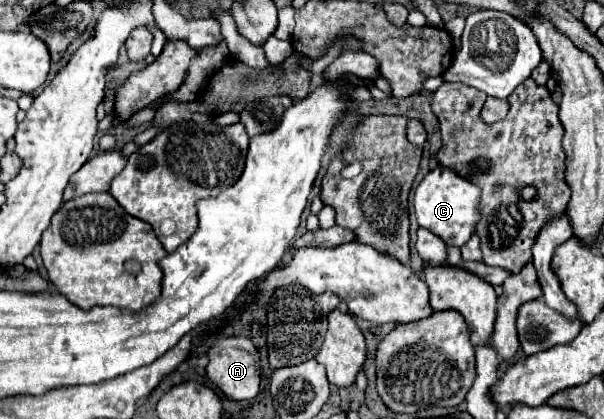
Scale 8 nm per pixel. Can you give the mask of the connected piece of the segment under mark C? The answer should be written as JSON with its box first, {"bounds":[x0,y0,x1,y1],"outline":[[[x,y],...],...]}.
{"bounds":[414,164,480,246],"outline":[[[438,164],[422,178],[416,194],[418,196],[414,196],[414,208],[416,208],[418,224],[422,228],[428,228],[436,236],[440,236],[446,244],[462,246],[464,242],[468,242],[468,238],[474,234],[476,220],[480,218],[478,214],[480,190],[472,182],[466,182],[450,168],[444,168]]]}

